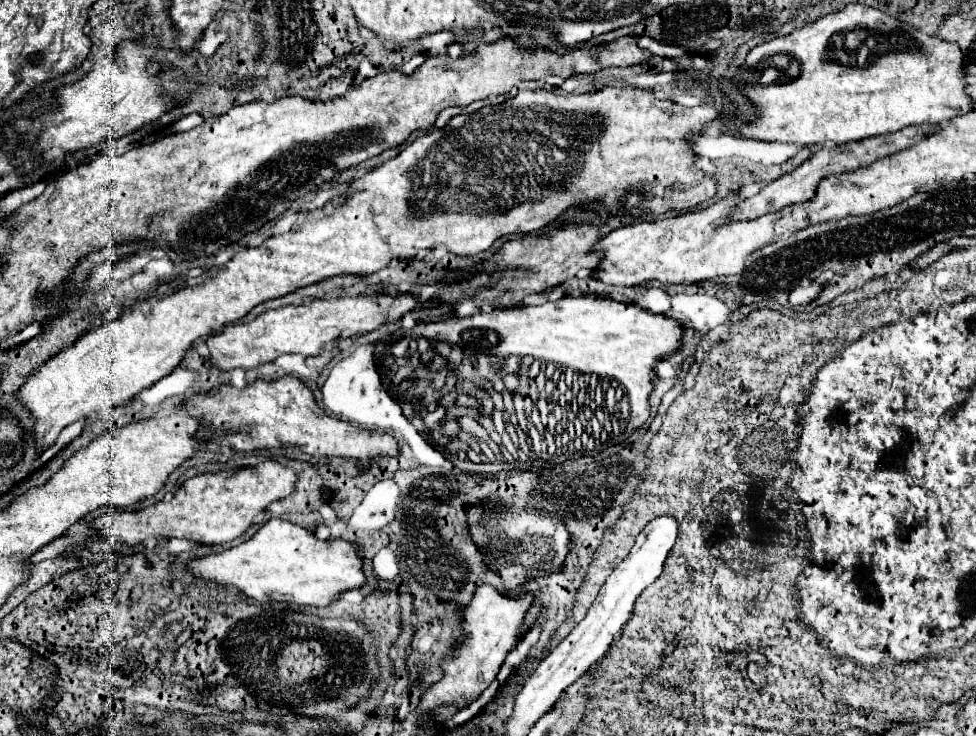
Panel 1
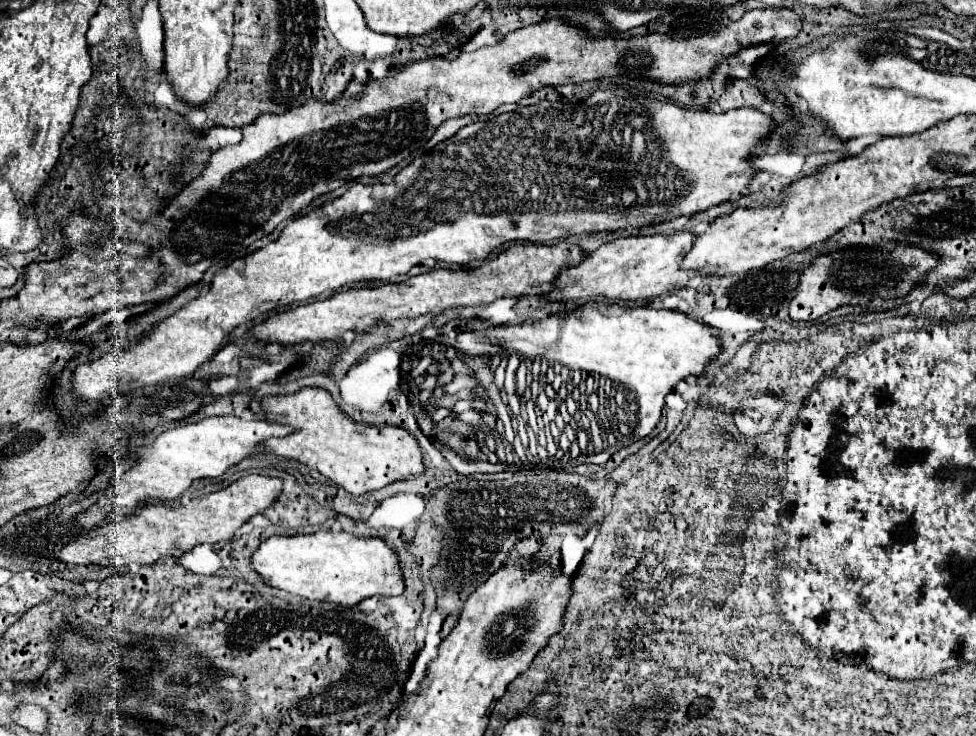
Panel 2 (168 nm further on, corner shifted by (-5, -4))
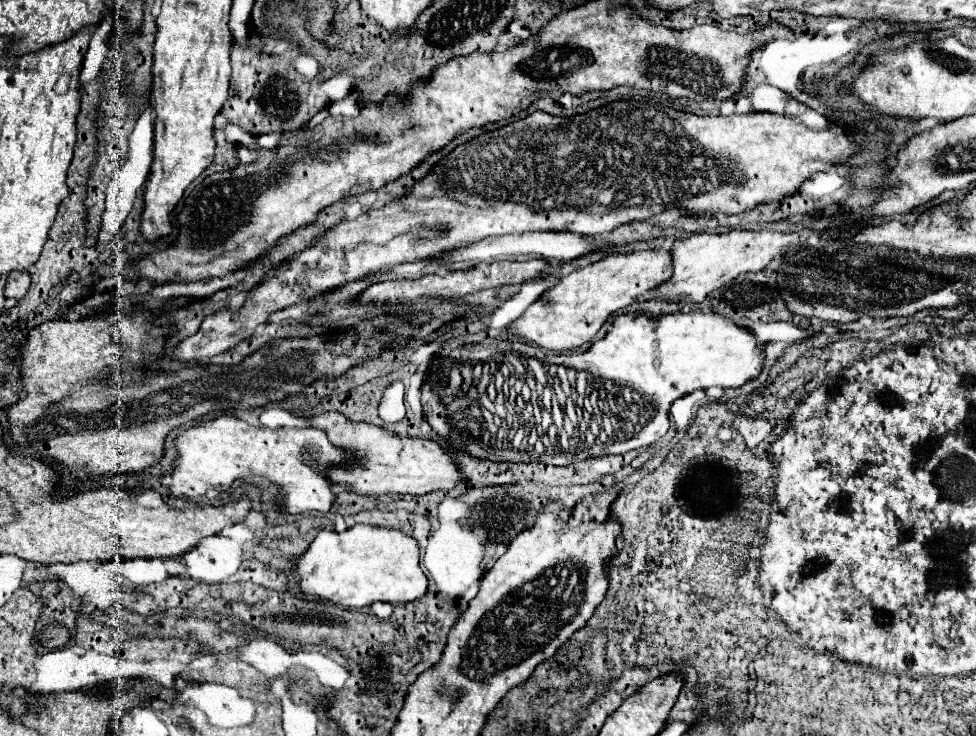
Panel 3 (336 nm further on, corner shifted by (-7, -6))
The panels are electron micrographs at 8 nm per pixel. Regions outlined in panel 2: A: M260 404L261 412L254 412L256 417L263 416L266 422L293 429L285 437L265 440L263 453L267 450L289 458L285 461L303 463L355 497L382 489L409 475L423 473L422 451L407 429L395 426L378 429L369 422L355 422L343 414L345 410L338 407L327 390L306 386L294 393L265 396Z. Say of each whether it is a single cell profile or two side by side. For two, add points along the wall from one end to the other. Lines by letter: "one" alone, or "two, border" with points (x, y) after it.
A: one

